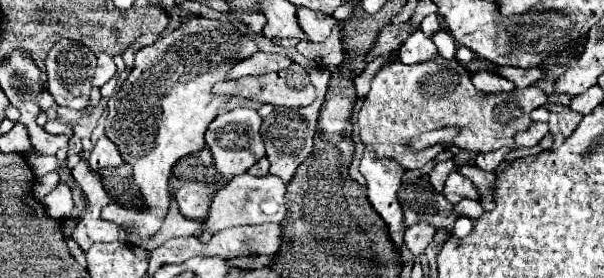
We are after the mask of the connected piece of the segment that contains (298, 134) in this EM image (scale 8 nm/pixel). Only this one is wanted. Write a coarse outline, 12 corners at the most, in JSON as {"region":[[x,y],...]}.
{"region":[[331,71],[309,75],[313,105],[275,109],[263,119],[271,173],[285,183],[313,149]]}

